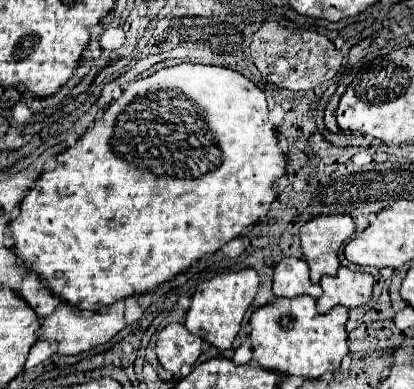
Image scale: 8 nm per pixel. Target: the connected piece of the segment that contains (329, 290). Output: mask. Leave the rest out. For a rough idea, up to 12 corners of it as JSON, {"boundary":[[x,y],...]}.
{"boundary":[[340,268],[320,280],[318,312],[370,302],[374,278]]}

